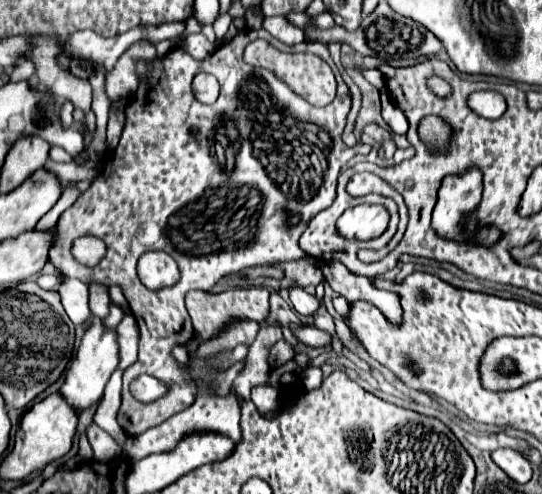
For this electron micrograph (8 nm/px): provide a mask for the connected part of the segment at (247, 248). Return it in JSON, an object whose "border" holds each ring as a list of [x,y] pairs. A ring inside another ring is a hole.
{"border":[[[242,30],[230,42],[224,42],[204,60],[194,60],[184,50],[172,50],[166,56],[156,56],[152,62],[138,62],[136,74],[140,78],[140,86],[126,106],[126,124],[120,136],[120,142],[114,150],[114,156],[102,166],[102,170],[92,186],[82,192],[82,196],[60,216],[58,220],[58,240],[50,250],[50,262],[58,268],[64,278],[78,278],[82,282],[98,282],[106,286],[120,286],[130,304],[132,314],[140,326],[140,354],[136,364],[124,370],[124,386],[122,386],[122,404],[118,410],[118,424],[122,426],[126,436],[140,436],[148,428],[162,424],[166,418],[176,412],[186,410],[198,394],[196,384],[188,376],[188,366],[178,362],[172,356],[172,348],[178,344],[186,344],[194,338],[194,326],[184,306],[184,294],[190,290],[210,290],[222,276],[240,272],[252,266],[274,266],[292,260],[304,260],[308,254],[298,246],[302,230],[306,230],[308,222],[336,196],[336,178],[340,166],[344,166],[356,152],[346,148],[340,134],[346,124],[346,114],[350,110],[350,92],[344,84],[336,64],[332,62],[326,44],[320,42],[302,42],[294,46],[286,46],[280,40],[266,34],[266,30]],[[264,38],[276,48],[310,52],[326,60],[336,74],[338,92],[332,104],[318,108],[310,106],[306,100],[296,96],[268,70],[252,68],[242,60],[244,40]],[[198,72],[206,72],[216,76],[220,82],[220,96],[212,106],[198,102],[192,94],[192,78]],[[190,128],[200,128],[200,138],[190,134]],[[146,222],[154,222],[160,228],[160,238],[144,246],[140,244],[140,226]],[[96,236],[106,244],[106,256],[98,262],[96,268],[88,268],[80,264],[72,256],[72,244],[76,238]],[[148,250],[164,250],[168,252],[182,272],[182,278],[176,286],[164,290],[148,290],[138,274],[136,264],[138,258]],[[140,374],[150,374],[168,386],[168,392],[154,402],[140,402],[132,396],[129,387],[134,378]]]}

